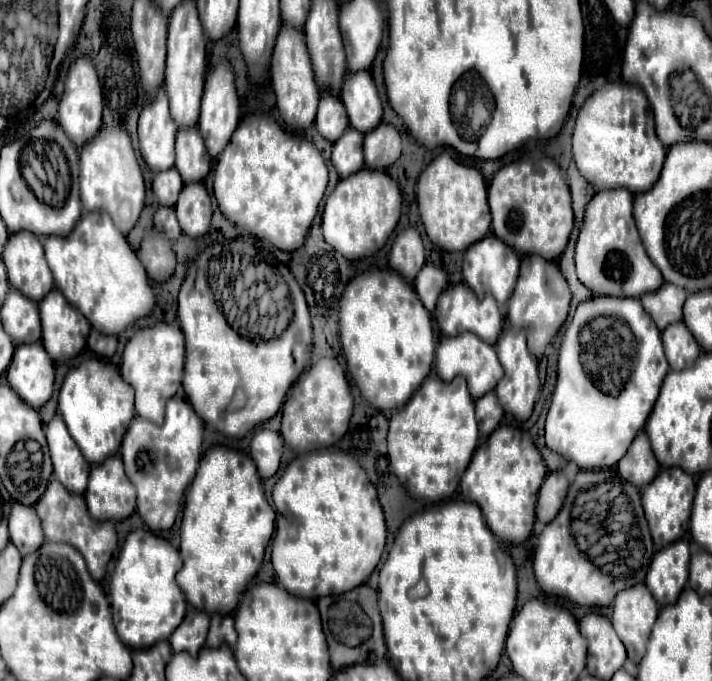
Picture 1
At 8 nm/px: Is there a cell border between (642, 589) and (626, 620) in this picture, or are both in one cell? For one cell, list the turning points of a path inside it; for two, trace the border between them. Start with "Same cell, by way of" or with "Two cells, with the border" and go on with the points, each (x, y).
Same cell, by way of (622, 603)

